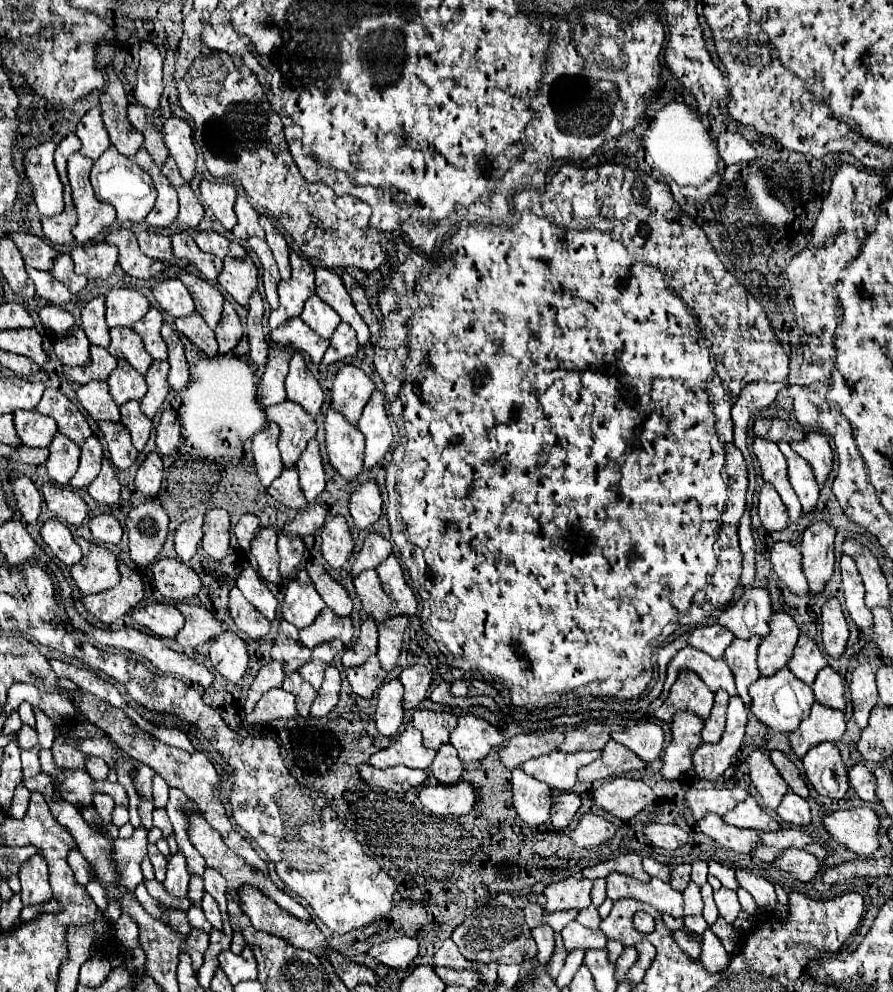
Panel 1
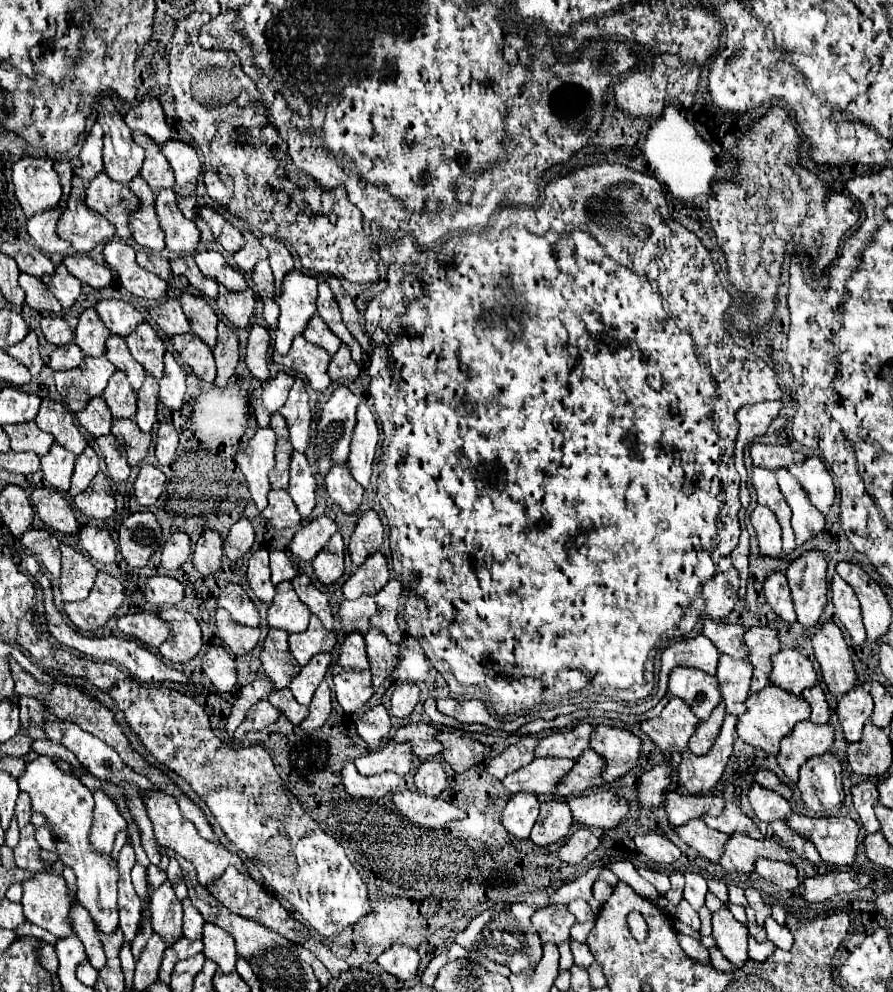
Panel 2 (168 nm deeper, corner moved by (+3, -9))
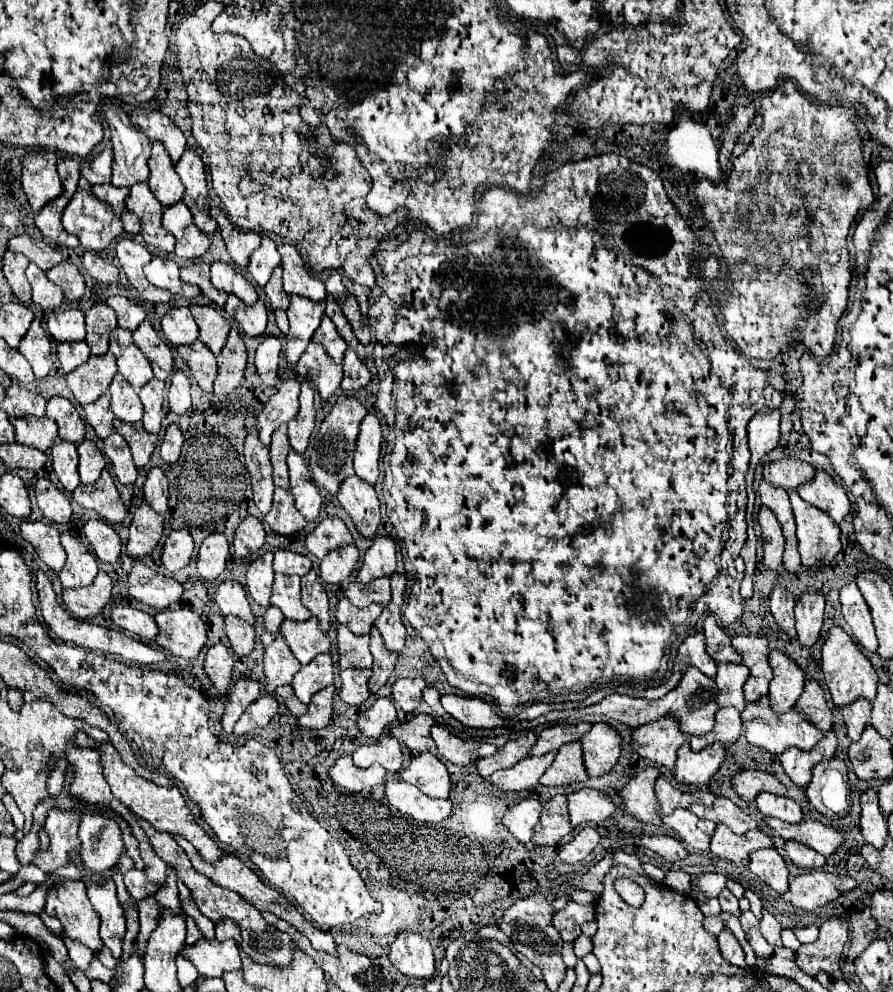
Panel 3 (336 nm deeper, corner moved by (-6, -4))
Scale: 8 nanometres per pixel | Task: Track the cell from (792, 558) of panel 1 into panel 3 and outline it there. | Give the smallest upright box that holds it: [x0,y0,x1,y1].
[771,586,795,640]

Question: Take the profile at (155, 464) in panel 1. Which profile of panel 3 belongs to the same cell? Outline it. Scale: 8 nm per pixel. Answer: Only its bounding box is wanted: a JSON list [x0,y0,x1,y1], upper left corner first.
[143,468,169,514]

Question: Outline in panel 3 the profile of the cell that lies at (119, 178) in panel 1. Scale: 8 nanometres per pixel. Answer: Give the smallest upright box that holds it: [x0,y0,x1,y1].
[93,184,129,210]

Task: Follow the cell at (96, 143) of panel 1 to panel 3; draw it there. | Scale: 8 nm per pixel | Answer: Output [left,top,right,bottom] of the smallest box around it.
[85,150,113,184]

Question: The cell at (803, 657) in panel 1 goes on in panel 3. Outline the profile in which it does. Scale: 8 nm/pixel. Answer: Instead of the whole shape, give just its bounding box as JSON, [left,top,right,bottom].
[769,650,805,714]

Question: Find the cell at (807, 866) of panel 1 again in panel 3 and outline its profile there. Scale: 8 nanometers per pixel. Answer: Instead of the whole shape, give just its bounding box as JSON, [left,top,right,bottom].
[747,848,789,894]

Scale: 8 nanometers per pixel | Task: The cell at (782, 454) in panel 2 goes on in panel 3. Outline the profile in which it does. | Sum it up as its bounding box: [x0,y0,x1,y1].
[763,458,815,490]

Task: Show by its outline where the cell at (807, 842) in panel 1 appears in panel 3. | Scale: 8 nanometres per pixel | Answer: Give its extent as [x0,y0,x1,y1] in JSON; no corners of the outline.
[711,824,773,866]

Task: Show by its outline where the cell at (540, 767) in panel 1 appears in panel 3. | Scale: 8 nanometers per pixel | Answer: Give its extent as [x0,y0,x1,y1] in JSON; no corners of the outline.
[487,752,555,792]

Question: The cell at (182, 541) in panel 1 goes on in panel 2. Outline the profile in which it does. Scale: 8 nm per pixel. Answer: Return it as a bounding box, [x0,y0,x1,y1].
[162,531,190,571]

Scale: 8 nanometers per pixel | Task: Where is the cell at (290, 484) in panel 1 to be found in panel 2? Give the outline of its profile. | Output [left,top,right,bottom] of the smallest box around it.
[262,489,302,529]

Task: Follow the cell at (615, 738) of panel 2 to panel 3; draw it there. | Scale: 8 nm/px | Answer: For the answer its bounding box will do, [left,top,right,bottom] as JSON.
[579,724,621,776]

